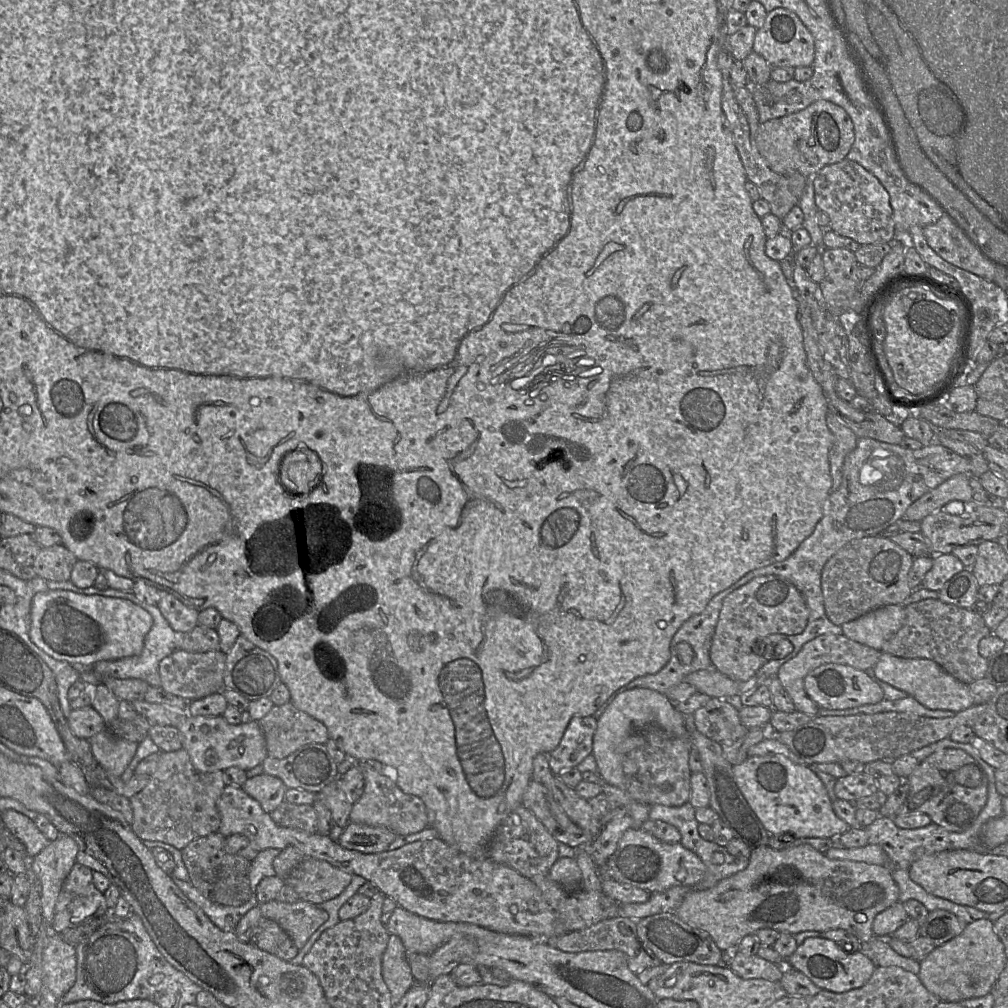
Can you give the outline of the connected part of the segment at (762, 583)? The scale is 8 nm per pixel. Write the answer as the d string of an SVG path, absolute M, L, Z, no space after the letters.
M776 575L753 578L723 600L710 648L712 666L742 685L750 683L764 663L764 659L753 652L753 645L771 634L802 633L808 617L804 597L790 581Z

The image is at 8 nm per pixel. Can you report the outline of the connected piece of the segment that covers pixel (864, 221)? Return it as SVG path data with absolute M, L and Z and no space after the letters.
M845 158L813 176L815 203L830 218L830 229L860 245L892 243L897 239L890 196L881 182L859 163Z

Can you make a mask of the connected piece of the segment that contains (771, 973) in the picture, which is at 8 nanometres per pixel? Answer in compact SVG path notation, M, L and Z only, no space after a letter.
M737 953L729 968L743 979L765 979L779 983L783 975L783 967L765 960L758 955L746 956Z

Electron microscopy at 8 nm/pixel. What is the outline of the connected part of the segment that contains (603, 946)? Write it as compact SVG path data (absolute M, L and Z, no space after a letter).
M613 917L602 920L588 928L563 933L544 940L548 945L564 952L578 953L586 951L617 950L623 952L628 960L628 967L632 973L660 965L662 962L651 955L637 937L637 921L625 917Z

